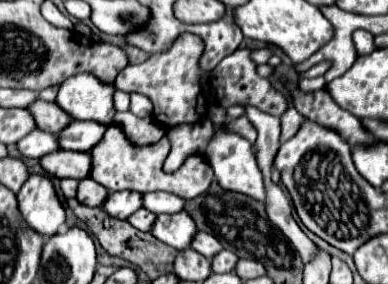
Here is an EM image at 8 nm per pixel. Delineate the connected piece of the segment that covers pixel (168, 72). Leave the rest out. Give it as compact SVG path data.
M183 33L167 53L151 55L145 63L127 65L115 79L117 89L127 93L143 93L153 101L153 115L155 119L169 127L181 125L185 121L201 121L205 117L205 97L199 85L203 71L199 69L197 61L203 53L203 41L197 35Z

